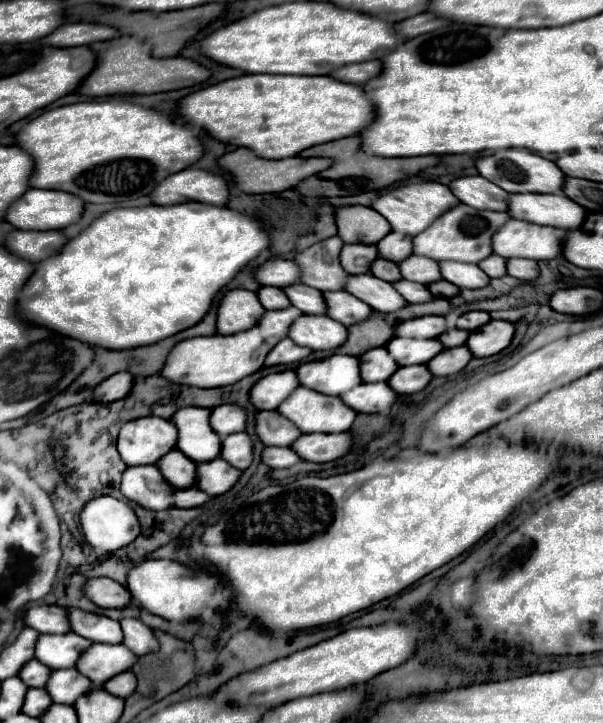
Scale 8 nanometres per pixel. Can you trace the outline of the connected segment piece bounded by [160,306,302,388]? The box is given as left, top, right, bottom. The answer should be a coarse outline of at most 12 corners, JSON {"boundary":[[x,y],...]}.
{"boundary":[[266,312],[254,328],[182,340],[160,376],[220,388],[262,368],[302,312]]}

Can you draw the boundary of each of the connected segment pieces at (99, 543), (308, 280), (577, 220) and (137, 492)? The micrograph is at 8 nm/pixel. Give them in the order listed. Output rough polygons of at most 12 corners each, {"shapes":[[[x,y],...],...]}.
{"shapes":[[[112,496],[80,512],[88,544],[106,554],[140,534],[134,510]],[[340,236],[296,254],[300,282],[320,292],[342,290]],[[564,194],[510,196],[508,214],[580,228],[586,212]],[[156,466],[122,472],[122,494],[148,508],[172,506],[172,490]]]}

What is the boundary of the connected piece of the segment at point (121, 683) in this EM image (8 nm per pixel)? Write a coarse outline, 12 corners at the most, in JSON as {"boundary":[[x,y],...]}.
{"boundary":[[130,670],[104,682],[104,688],[118,698],[136,690],[136,676]]}

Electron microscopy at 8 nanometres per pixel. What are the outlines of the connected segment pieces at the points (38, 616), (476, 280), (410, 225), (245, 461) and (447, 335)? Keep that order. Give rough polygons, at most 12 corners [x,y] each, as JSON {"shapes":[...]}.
{"shapes":[[[32,606],[24,624],[40,634],[66,634],[60,606]],[[440,262],[442,278],[460,289],[488,286],[490,278],[464,262]],[[438,182],[400,186],[372,208],[416,236],[458,204]],[[246,432],[222,440],[220,458],[238,470],[252,464]],[[450,328],[438,336],[444,348],[466,344],[468,332]]]}

